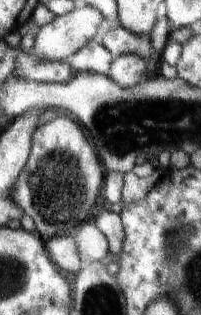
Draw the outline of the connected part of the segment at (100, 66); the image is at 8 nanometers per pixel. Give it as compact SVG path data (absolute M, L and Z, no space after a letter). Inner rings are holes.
M91 40L67 62L79 72L108 76L113 59L114 56L101 43Z

